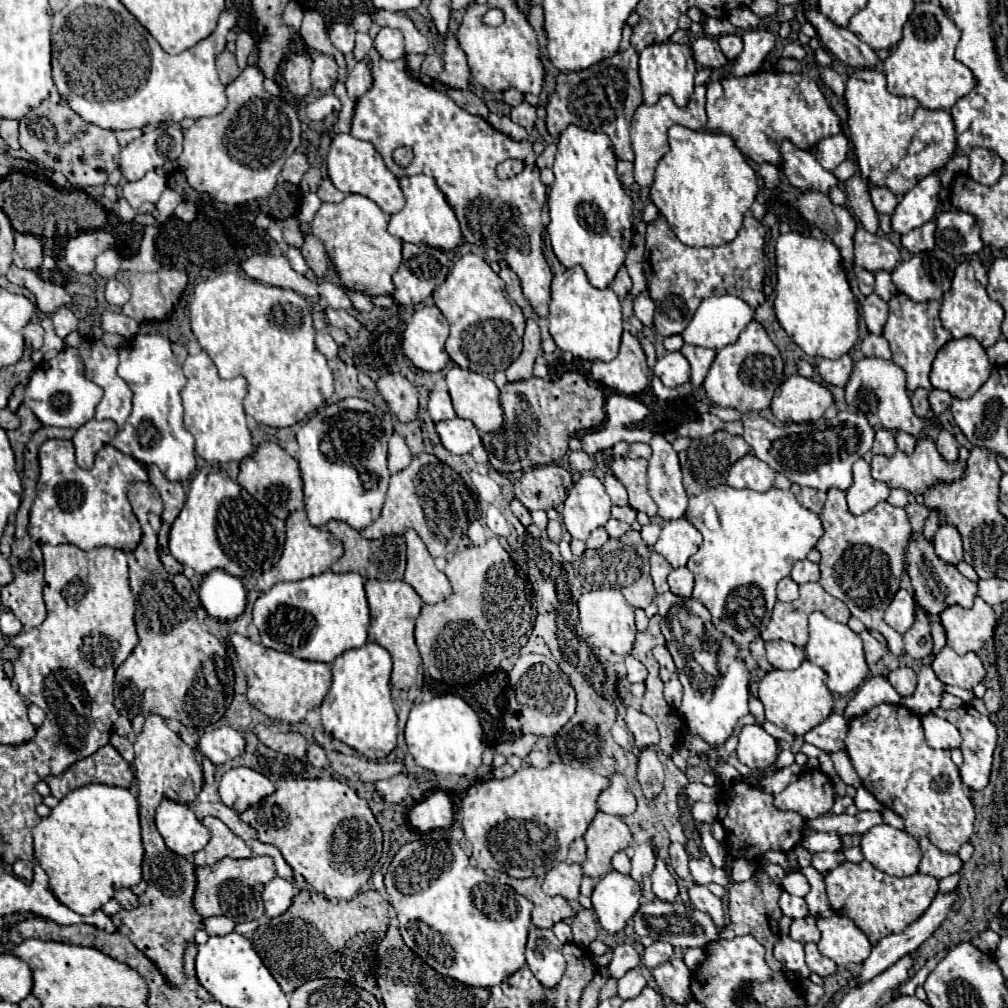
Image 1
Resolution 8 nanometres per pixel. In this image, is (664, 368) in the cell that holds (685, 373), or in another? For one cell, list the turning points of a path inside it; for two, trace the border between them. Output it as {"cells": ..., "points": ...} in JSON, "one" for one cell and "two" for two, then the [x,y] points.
{"cells":"one","points":[[675,372]]}

